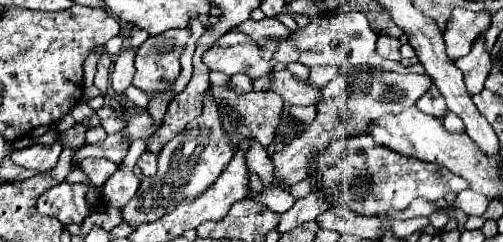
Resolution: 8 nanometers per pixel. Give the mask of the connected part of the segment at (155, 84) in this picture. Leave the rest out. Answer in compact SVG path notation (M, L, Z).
M174 28L158 36L150 36L136 52L136 74L134 74L132 84L144 90L146 94L168 90L180 76L180 56L188 40L190 40L190 28Z

